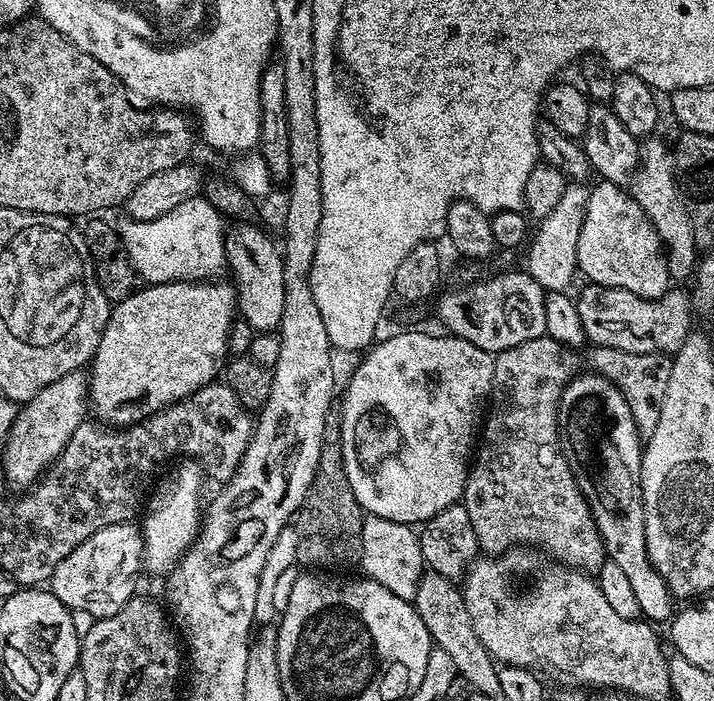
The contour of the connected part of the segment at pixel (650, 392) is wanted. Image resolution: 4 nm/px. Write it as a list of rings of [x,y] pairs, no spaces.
[[[593,347],[591,371],[604,376],[626,398],[630,406],[630,414],[634,414],[636,429],[641,441],[647,442],[658,427],[658,418],[662,418],[662,398],[666,398],[666,382],[670,382],[672,356],[651,352],[650,354],[634,354],[626,350]]]

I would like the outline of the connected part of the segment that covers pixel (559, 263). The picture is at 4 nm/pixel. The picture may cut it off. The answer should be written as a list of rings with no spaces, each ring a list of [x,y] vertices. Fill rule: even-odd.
[[[570,184],[563,192],[562,201],[546,217],[541,219],[538,234],[533,235],[532,259],[526,264],[526,270],[539,282],[545,291],[565,291],[577,275],[577,248],[583,218],[586,212],[589,189],[582,184]]]

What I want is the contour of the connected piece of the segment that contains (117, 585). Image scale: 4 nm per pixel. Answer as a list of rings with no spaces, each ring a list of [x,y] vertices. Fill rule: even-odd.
[[[125,522],[106,526],[90,534],[78,550],[70,550],[70,554],[58,562],[50,581],[50,590],[68,609],[86,610],[96,618],[109,616],[118,614],[118,610],[122,610],[122,606],[137,595],[136,575],[142,572],[144,537],[141,529],[134,525]]]

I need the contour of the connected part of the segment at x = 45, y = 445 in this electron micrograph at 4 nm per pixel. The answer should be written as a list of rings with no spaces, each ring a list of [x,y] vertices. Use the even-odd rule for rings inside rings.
[[[81,370],[62,374],[58,382],[42,386],[34,398],[19,405],[14,422],[10,426],[8,440],[2,446],[4,452],[3,479],[8,481],[9,489],[28,490],[52,467],[52,463],[66,450],[66,442],[86,420],[86,393],[88,391],[88,372]]]

